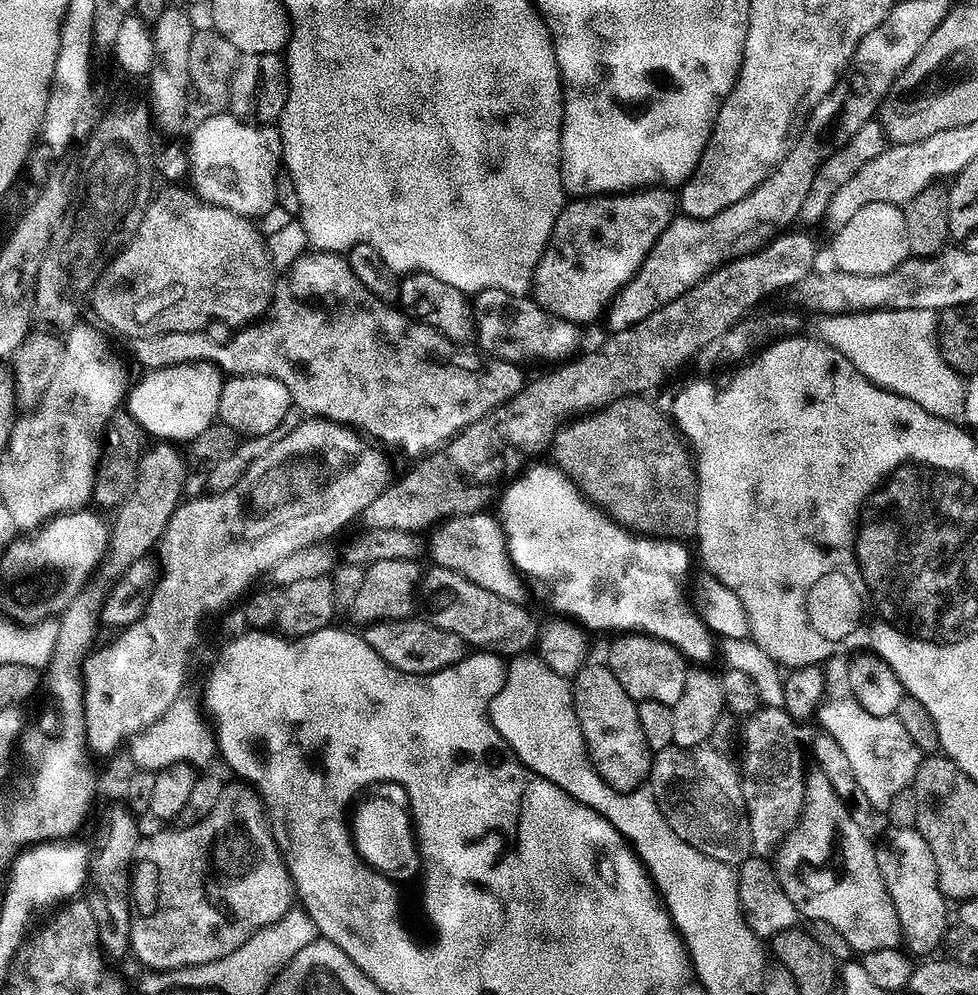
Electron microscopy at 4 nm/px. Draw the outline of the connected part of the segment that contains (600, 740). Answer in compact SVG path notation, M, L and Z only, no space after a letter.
M585 663L583 668L571 681L572 705L576 708L576 717L582 730L584 746L588 751L588 757L592 760L592 767L614 790L619 792L632 792L641 787L648 779L648 772L652 769L653 749L646 742L646 734L642 734L642 722L638 722L637 701L622 690L618 678L603 663Z

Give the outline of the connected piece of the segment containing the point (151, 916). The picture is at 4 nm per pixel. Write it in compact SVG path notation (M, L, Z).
M244 782L229 783L218 798L214 810L206 814L202 819L196 820L192 824L184 824L180 828L172 828L169 832L156 832L152 837L141 839L140 847L136 850L136 859L130 873L130 895L132 898L132 929L130 938L132 946L131 955L136 955L148 970L163 970L165 968L189 968L198 966L206 962L214 962L218 958L226 958L242 942L246 942L258 930L270 926L278 918L289 912L294 906L294 889L292 879L288 873L288 868L284 865L284 853L276 844L275 837L272 836L269 825L266 823L266 813L264 811L264 801L256 788Z

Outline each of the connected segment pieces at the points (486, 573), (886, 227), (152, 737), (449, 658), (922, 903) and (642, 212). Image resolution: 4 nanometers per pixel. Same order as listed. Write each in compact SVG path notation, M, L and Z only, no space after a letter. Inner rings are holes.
M487 511L473 512L470 516L454 516L445 520L431 533L430 556L437 565L462 574L470 582L486 590L494 590L507 600L523 601L524 584L520 581L521 573L514 567L510 555L510 544L501 521L495 515L487 516ZM516 572L517 573L516 573ZM520 575L520 576L519 576Z
M870 203L854 214L849 222L833 233L832 239L824 248L819 247L816 251L812 269L817 272L837 272L876 274L886 273L894 269L906 260L911 253L908 239L906 238L905 216L903 209L892 203Z
M177 698L172 705L162 713L155 722L147 724L146 727L131 737L132 760L137 769L146 772L161 772L163 768L169 768L174 764L190 764L201 766L211 756L215 757L218 745L213 733L204 725L200 717L200 708L192 700Z
M417 618L402 620L378 620L363 629L364 641L380 655L394 670L402 670L406 674L429 676L432 672L442 670L446 666L458 663L466 655L466 645L458 634L442 630L435 623L427 624Z
M915 827L887 829L888 833L881 838L880 844L875 845L876 861L878 870L882 874L882 882L886 882L886 890L890 894L890 902L894 904L894 910L900 923L900 935L907 951L912 954L932 954L935 948L941 947L944 933L949 927L948 920L949 901L940 892L938 880L936 878L936 867L934 866L934 854L930 854L930 846L926 846L926 838L917 832Z
M668 186L569 199L533 270L531 299L539 308L577 326L585 326L599 316L601 319L612 299L642 266L662 230L677 215L678 196Z

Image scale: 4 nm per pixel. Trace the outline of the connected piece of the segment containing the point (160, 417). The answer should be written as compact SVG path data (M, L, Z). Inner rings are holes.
M211 362L175 364L165 368L153 368L143 373L140 381L131 385L126 396L126 411L136 418L145 433L164 438L175 428L199 429L217 423L218 402L225 377Z

